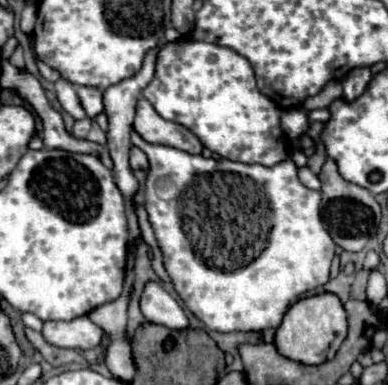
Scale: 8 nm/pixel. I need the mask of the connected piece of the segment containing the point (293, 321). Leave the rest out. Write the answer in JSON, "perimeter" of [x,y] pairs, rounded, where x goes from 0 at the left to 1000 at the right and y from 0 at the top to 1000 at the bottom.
{"perimeter":[[[822,761],[776,777],[740,803],[729,839],[714,855],[709,896],[740,932],[786,948],[822,948],[863,927],[889,875],[894,875],[894,813],[879,777],[863,761]]]}

